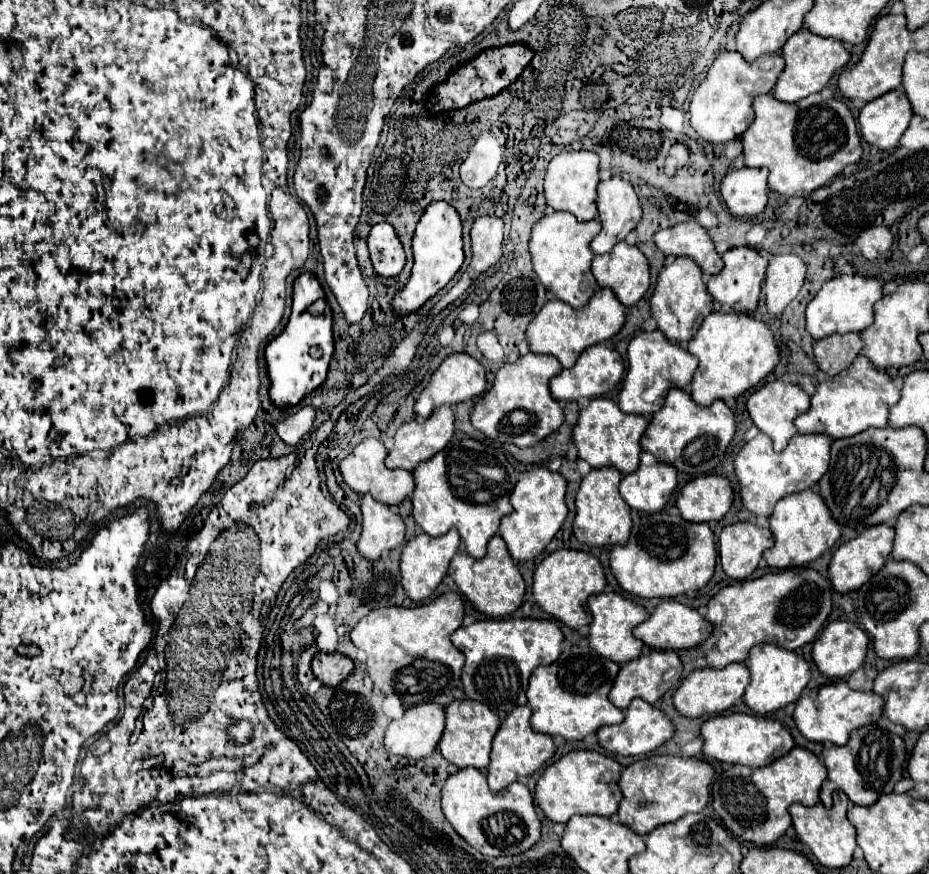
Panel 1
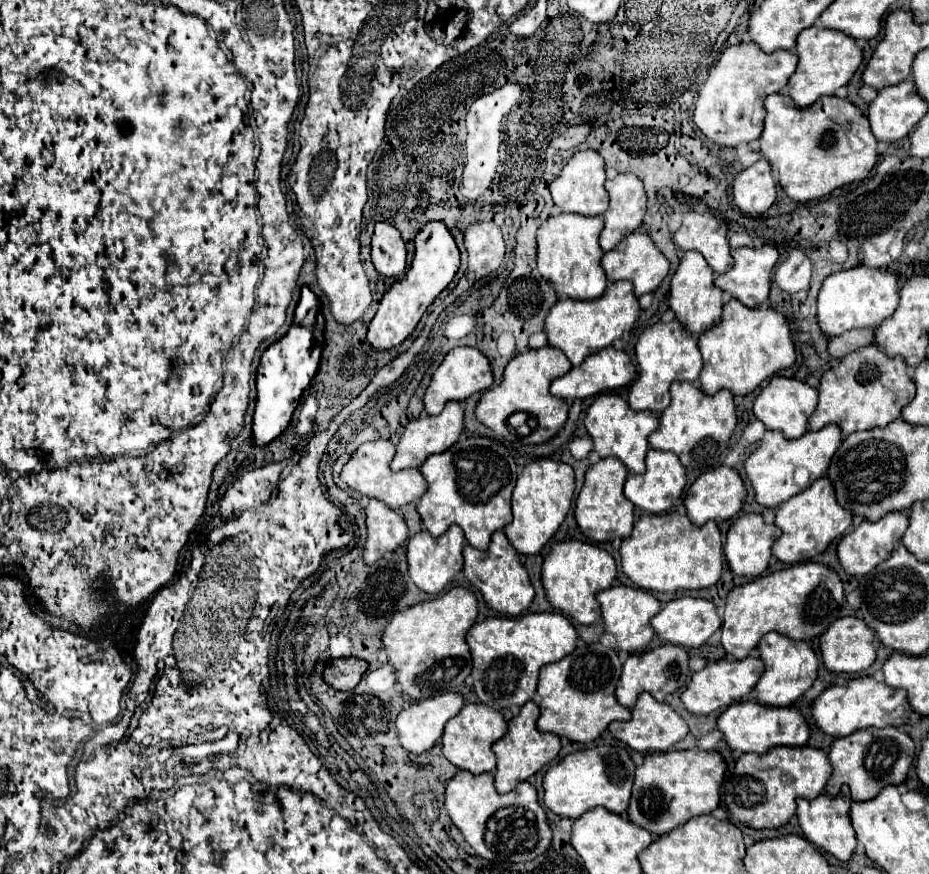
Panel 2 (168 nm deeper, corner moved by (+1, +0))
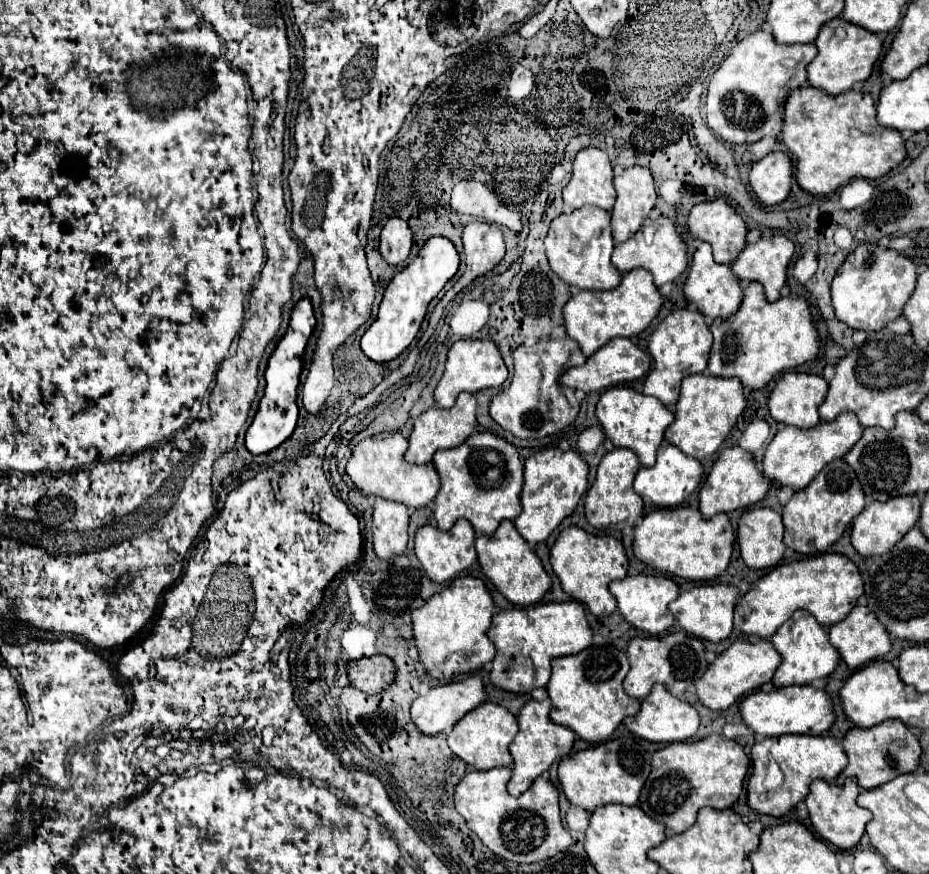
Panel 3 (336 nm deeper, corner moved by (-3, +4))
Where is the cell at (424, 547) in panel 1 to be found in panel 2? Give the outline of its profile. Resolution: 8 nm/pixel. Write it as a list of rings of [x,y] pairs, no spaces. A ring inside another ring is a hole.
[[[452,525],[444,535],[440,537],[432,537],[428,531],[420,531],[414,537],[408,539],[408,571],[410,571],[410,579],[414,579],[414,583],[430,593],[430,595],[438,595],[448,581],[462,569],[464,565],[464,557],[462,557],[462,549],[464,549],[464,531],[458,525]]]

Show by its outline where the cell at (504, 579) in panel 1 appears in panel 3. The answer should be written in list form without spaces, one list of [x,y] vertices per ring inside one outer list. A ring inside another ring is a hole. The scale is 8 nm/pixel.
[[[502,521],[500,527],[496,529],[496,535],[480,535],[476,537],[476,553],[478,553],[478,563],[482,567],[482,573],[494,583],[494,587],[514,605],[528,607],[532,603],[538,603],[544,593],[550,589],[552,581],[548,573],[544,571],[540,559],[536,553],[530,549],[530,545],[518,535],[516,527],[512,521]]]

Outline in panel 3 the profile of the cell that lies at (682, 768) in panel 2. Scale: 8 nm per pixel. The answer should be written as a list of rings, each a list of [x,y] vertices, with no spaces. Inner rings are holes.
[[[708,735],[690,743],[672,743],[652,755],[652,771],[642,787],[638,807],[674,833],[682,833],[694,825],[698,809],[706,805],[714,809],[732,807],[742,793],[746,773],[748,757],[732,739]]]

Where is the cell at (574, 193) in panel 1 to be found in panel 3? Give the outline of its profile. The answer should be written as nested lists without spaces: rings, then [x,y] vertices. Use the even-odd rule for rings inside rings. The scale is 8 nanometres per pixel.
[[[596,147],[582,149],[574,159],[572,179],[562,195],[564,203],[572,209],[598,205],[604,211],[610,211],[616,203],[616,189],[612,185],[612,165],[606,151]]]

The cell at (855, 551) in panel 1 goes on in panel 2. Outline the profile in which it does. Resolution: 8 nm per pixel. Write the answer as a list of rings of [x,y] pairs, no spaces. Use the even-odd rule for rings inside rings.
[[[900,511],[884,515],[878,521],[864,519],[852,533],[844,535],[838,543],[838,559],[844,567],[844,571],[848,575],[866,575],[866,573],[870,573],[878,563],[882,563],[890,557],[896,543],[902,539],[906,527],[908,527],[908,515],[900,513]]]

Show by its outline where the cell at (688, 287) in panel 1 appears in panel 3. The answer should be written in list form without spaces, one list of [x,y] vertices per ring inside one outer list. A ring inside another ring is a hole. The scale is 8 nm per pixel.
[[[702,243],[694,255],[692,255],[692,265],[688,269],[688,277],[684,281],[684,295],[686,301],[696,305],[696,309],[710,319],[726,319],[730,315],[734,315],[734,311],[738,311],[740,303],[742,303],[742,289],[740,289],[740,281],[732,275],[728,265],[718,265],[712,261],[712,247],[708,243]]]

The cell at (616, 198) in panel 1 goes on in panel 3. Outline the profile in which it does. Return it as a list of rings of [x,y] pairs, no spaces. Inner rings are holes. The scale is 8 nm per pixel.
[[[646,167],[624,169],[614,177],[614,187],[618,199],[612,209],[612,237],[616,243],[624,243],[642,227],[658,195]]]

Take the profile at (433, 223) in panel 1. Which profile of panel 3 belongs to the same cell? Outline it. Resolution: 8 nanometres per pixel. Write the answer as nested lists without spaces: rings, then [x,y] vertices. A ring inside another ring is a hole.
[[[430,237],[426,245],[420,249],[418,257],[400,273],[394,275],[390,285],[384,291],[384,299],[380,303],[380,311],[376,321],[366,329],[362,337],[362,351],[372,361],[384,363],[390,359],[396,359],[416,337],[428,303],[442,291],[442,287],[456,275],[460,265],[458,251],[454,243],[446,237]]]

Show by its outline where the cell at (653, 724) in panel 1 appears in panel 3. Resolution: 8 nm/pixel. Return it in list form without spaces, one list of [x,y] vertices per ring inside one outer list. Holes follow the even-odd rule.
[[[654,685],[650,695],[642,701],[642,709],[634,717],[624,719],[624,727],[632,731],[634,735],[650,741],[650,743],[674,743],[674,741],[686,741],[696,735],[700,725],[700,717],[692,705],[686,701],[680,701],[678,697],[670,695],[664,685]]]

